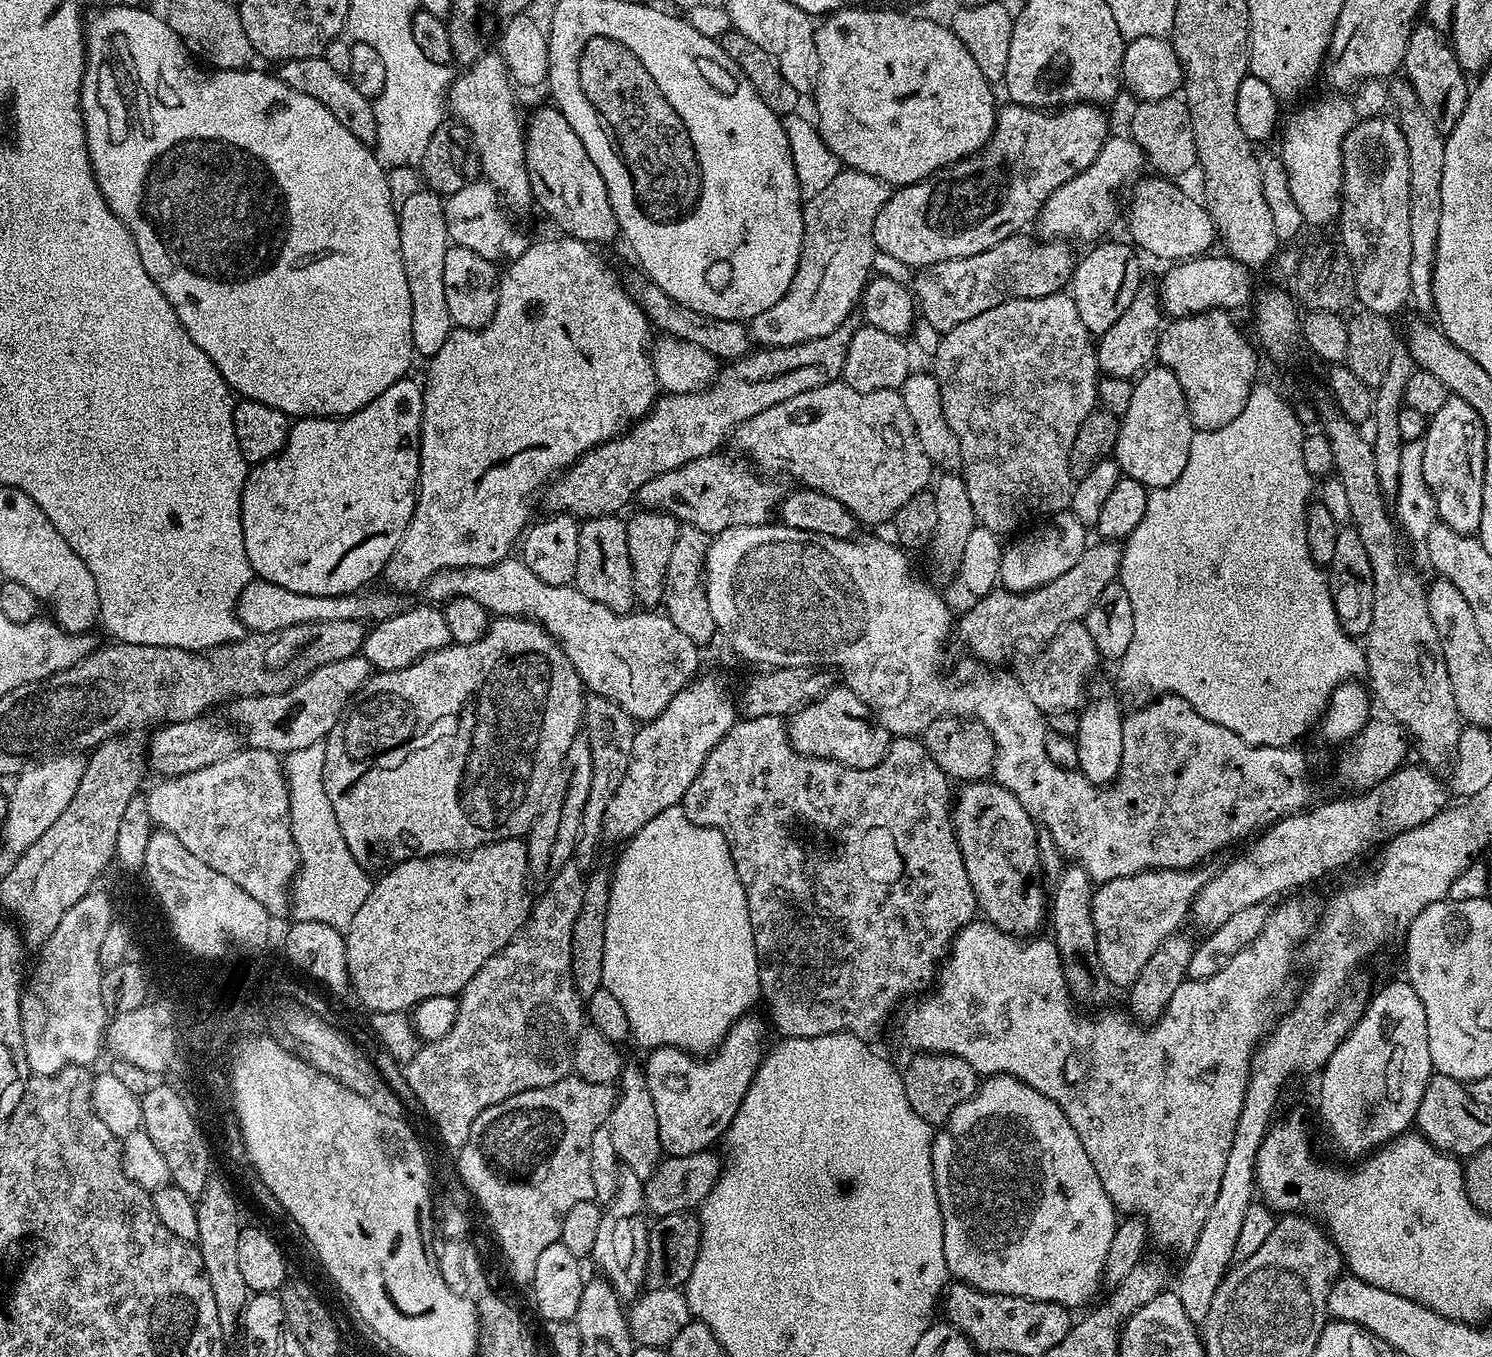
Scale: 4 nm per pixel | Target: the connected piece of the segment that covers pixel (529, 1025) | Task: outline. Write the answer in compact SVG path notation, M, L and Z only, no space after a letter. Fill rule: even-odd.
M569 862L569 864L564 864L559 868L560 865L551 873L550 879L546 884L548 889L541 894L540 900L538 896L538 899L533 903L532 911L528 913L528 921L526 921L523 928L517 932L516 936L505 948L495 952L484 963L482 970L478 970L478 974L474 974L474 978L470 978L470 982L464 987L464 991L460 993L456 1005L454 1026L450 1026L450 1030L442 1038L427 1041L423 1046L420 1046L412 1060L403 1065L404 1076L410 1082L410 1090L414 1090L422 1112L425 1112L432 1119L432 1124L436 1127L437 1134L452 1147L449 1149L459 1150L463 1146L470 1134L470 1126L474 1122L474 1118L478 1118L478 1114L482 1114L482 1110L486 1110L490 1106L494 1106L522 1090L534 1090L542 1086L550 1086L554 1082L566 1078L573 1071L572 1059L576 1049L576 1039L580 1037L580 1029L585 1027L586 1024L586 1008L578 995L576 979L572 976L574 921L578 919L578 910L582 910L582 890L584 889L586 872L585 869L575 862Z

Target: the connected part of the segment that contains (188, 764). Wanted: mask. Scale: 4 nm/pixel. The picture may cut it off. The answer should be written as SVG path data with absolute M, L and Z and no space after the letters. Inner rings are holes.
M208 719L183 720L177 724L168 722L157 727L160 729L157 730L152 745L149 743L146 748L147 763L151 771L153 768L157 772L157 777L185 776L194 770L202 770L202 766L214 766L214 762L222 762L237 752L237 729L227 723L215 724Z

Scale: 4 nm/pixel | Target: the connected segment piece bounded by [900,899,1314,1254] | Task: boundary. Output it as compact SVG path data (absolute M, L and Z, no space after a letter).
M1287 900L1280 902L1285 902L1285 904L1277 903L1275 905L1277 908L1273 907L1269 911L1268 921L1262 934L1258 934L1258 938L1254 938L1250 946L1234 954L1230 963L1222 966L1222 970L1218 970L1214 978L1205 980L1186 978L1182 986L1174 990L1174 998L1170 998L1163 1014L1147 1026L1133 1020L1131 1015L1124 1010L1121 1012L1100 1010L1093 1015L1097 1015L1093 1020L1088 1016L1076 1016L1078 1008L1072 995L1068 993L1055 940L1011 936L998 930L983 918L973 919L971 924L961 928L960 933L952 939L952 946L948 950L947 957L938 969L934 990L907 1005L909 1008L905 1010L904 1017L900 1020L900 1032L904 1035L905 1042L910 1047L916 1048L912 1050L917 1053L949 1052L951 1056L970 1062L970 1066L974 1066L974 1070L981 1077L1013 1076L1026 1082L1026 1086L1034 1086L1038 1094L1046 1094L1046 1098L1050 1098L1050 1102L1057 1104L1062 1114L1066 1114L1070 1126L1074 1126L1074 1134L1078 1134L1086 1155L1094 1165L1094 1170L1098 1170L1102 1190L1110 1194L1110 1202L1116 1207L1117 1213L1139 1214L1148 1226L1152 1244L1156 1243L1160 1248L1173 1248L1176 1252L1187 1254L1198 1242L1202 1226L1206 1223L1206 1216L1210 1213L1210 1206L1213 1206L1218 1195L1226 1158L1230 1154L1230 1142L1234 1142L1234 1130L1238 1126L1238 1118L1242 1114L1242 1102L1246 1098L1248 1079L1252 1073L1252 1055L1256 1053L1261 1041L1272 1031L1278 1017L1285 1011L1284 999L1292 992L1292 955L1296 952L1296 942L1300 938L1302 940L1314 926L1314 912L1312 916L1312 908L1306 901Z

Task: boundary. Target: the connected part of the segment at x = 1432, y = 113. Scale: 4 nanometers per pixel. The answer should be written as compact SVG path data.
M1427 22L1417 23L1408 39L1402 72L1414 94L1418 94L1418 102L1422 102L1422 110L1426 110L1430 122L1434 122L1442 133L1451 132L1458 118L1462 118L1462 110L1466 110L1470 91L1469 77L1456 60L1451 43L1442 38L1442 33L1434 26Z

